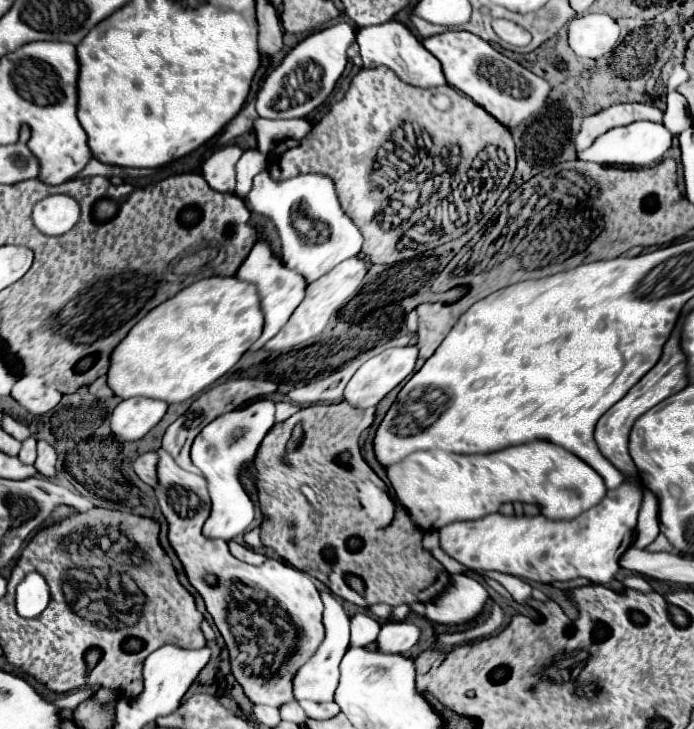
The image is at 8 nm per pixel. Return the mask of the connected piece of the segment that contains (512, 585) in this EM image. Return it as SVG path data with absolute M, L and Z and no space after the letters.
M476 571L476 573L480 573L482 577L488 577L488 579L498 581L506 591L510 591L510 595L512 595L512 599L514 599L516 603L524 603L524 601L530 597L530 593L532 593L530 583L526 583L526 581L520 579L520 577L506 575L506 573L498 573L498 571Z

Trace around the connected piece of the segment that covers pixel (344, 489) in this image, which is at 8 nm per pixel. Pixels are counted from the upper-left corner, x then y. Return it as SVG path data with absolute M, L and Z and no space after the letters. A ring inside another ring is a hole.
M346 401L336 403L336 405L312 405L306 409L300 409L294 413L290 419L276 423L264 443L260 443L260 449L256 451L254 457L254 481L256 481L256 491L258 491L258 501L260 501L260 511L262 511L262 543L266 547L272 547L286 563L292 563L296 569L320 579L336 597L356 603L360 607L370 607L372 603L388 603L392 607L402 605L402 603L416 603L416 601L430 601L434 595L438 595L446 585L450 575L444 571L444 567L422 547L422 531L414 525L412 517L404 509L400 501L398 503L398 513L390 529L366 529L366 525L354 525L354 519L350 519L350 511L356 511L356 487L354 481L364 481L368 475L372 475L368 463L360 455L358 439L364 429L368 429L374 421L374 409L358 409L348 405ZM296 423L302 423L302 439L298 447L292 453L286 453L286 445L292 439L292 429ZM350 451L350 461L348 467L342 465L338 459L342 453ZM302 485L308 485L314 489L314 499L308 499L300 489ZM350 539L360 539L362 545L356 551L348 549ZM324 549L332 549L332 559L326 559L322 553ZM386 567L396 567L396 577L388 573ZM346 575L356 575L364 581L364 595L356 595L346 583Z

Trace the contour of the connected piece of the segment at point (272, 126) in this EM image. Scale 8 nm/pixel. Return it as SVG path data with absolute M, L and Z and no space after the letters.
M258 118L254 121L257 137L257 149L268 155L276 146L276 140L302 139L310 131L310 123L306 119L270 120Z

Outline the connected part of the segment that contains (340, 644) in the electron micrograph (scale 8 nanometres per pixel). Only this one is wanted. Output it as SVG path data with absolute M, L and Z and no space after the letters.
M322 593L322 601L324 601L323 624L325 627L324 641L320 643L320 647L316 649L316 653L296 671L294 679L292 679L292 689L294 689L294 697L298 701L302 699L310 699L316 703L324 703L324 701L332 701L334 699L334 691L338 685L338 665L348 649L348 641L350 641L350 617L344 613L342 603L330 593Z

